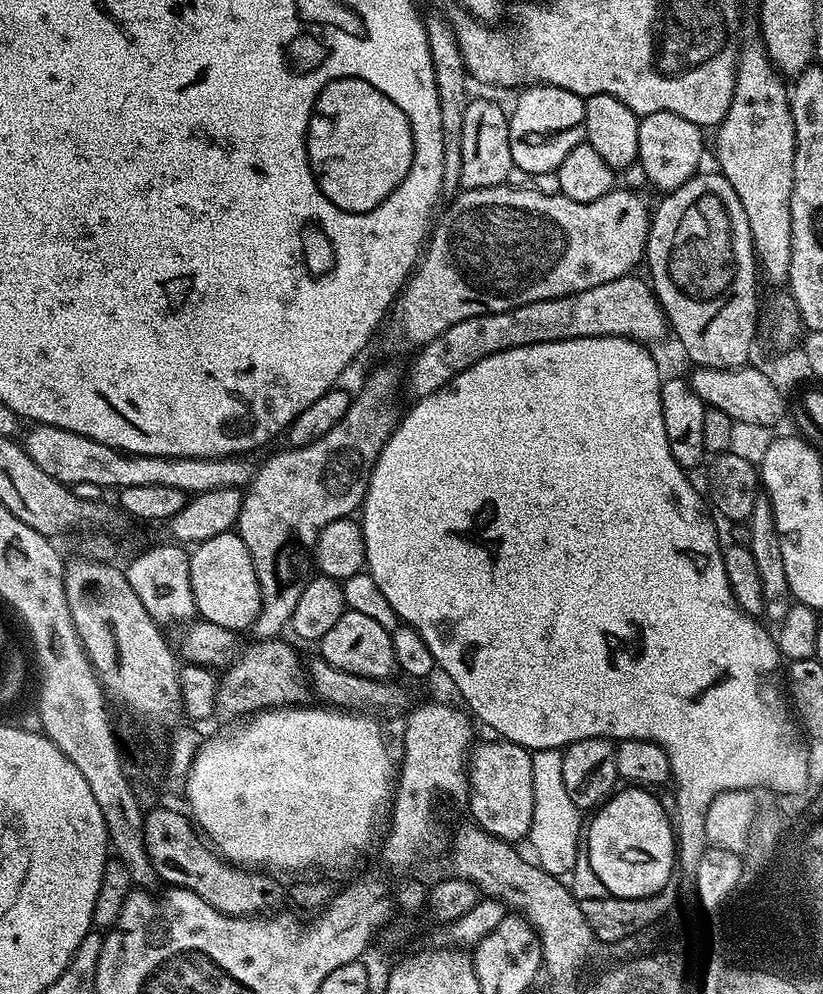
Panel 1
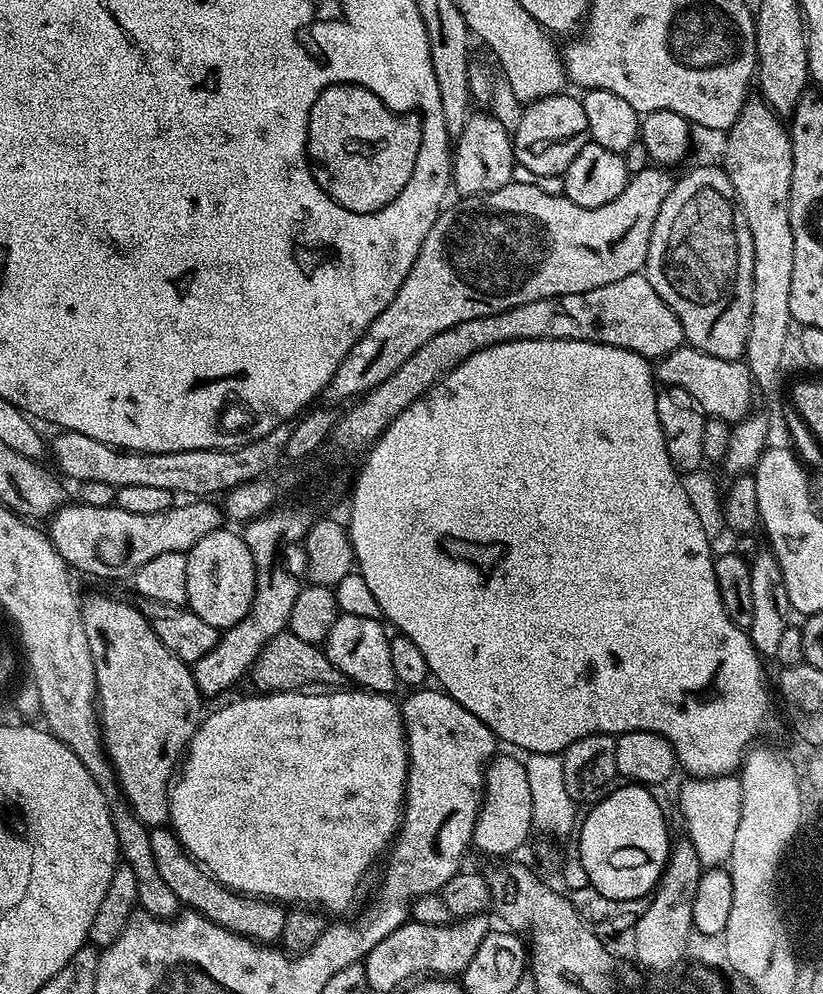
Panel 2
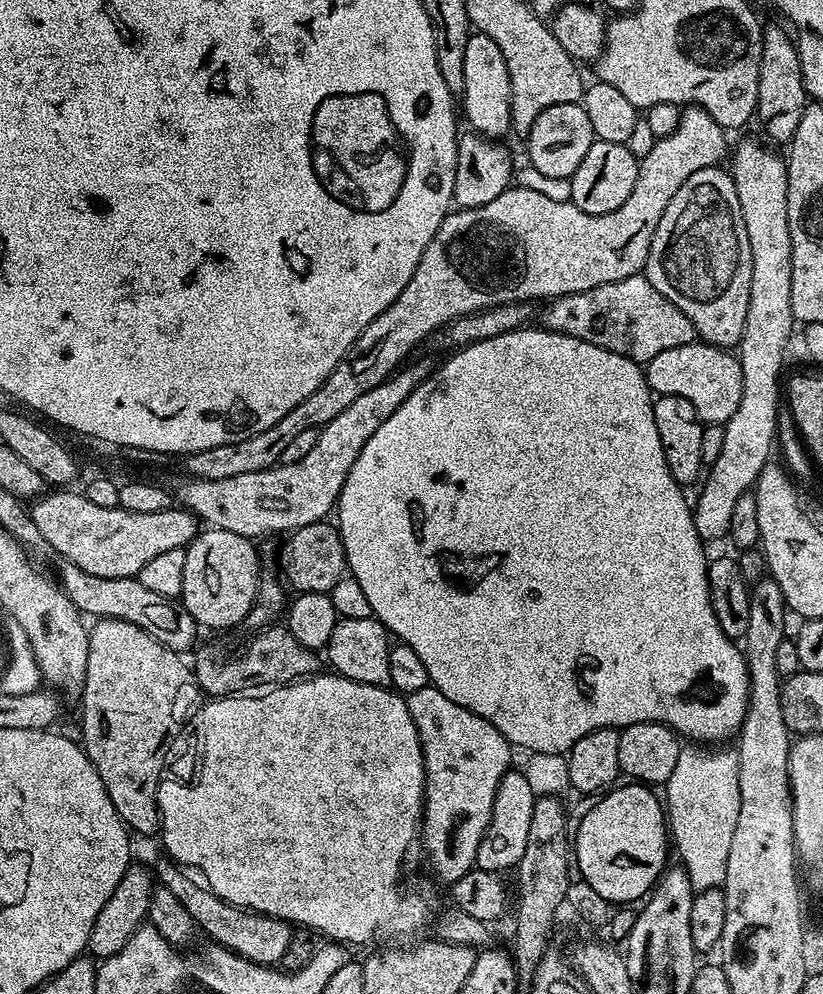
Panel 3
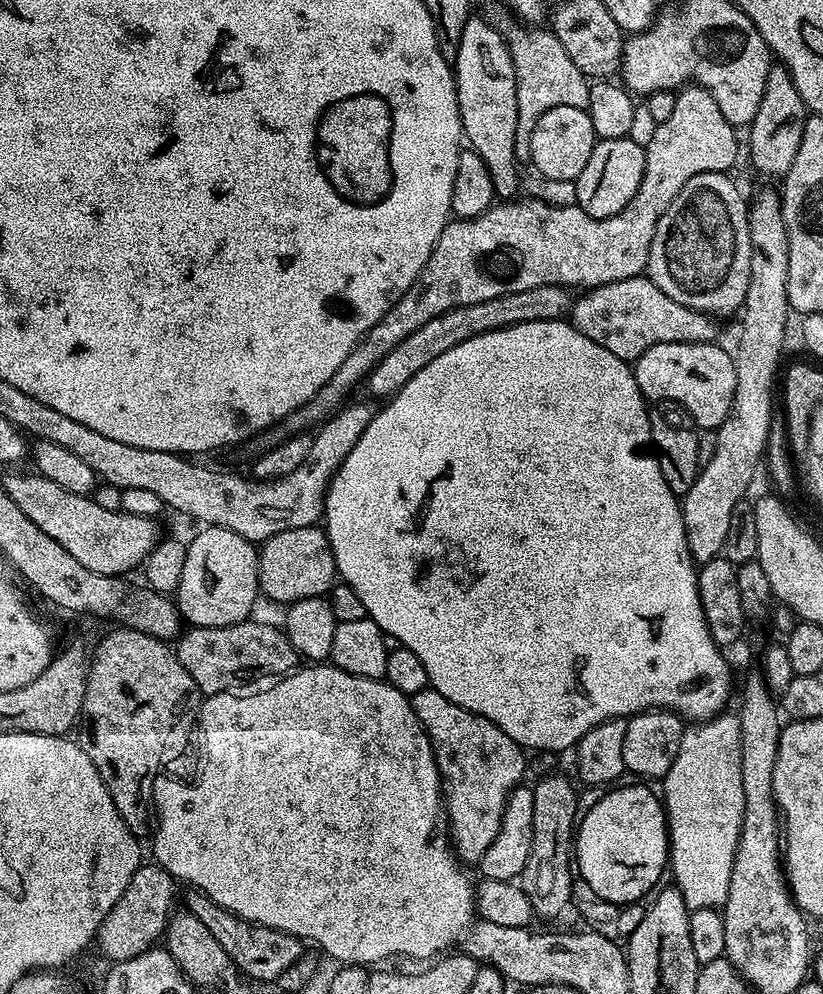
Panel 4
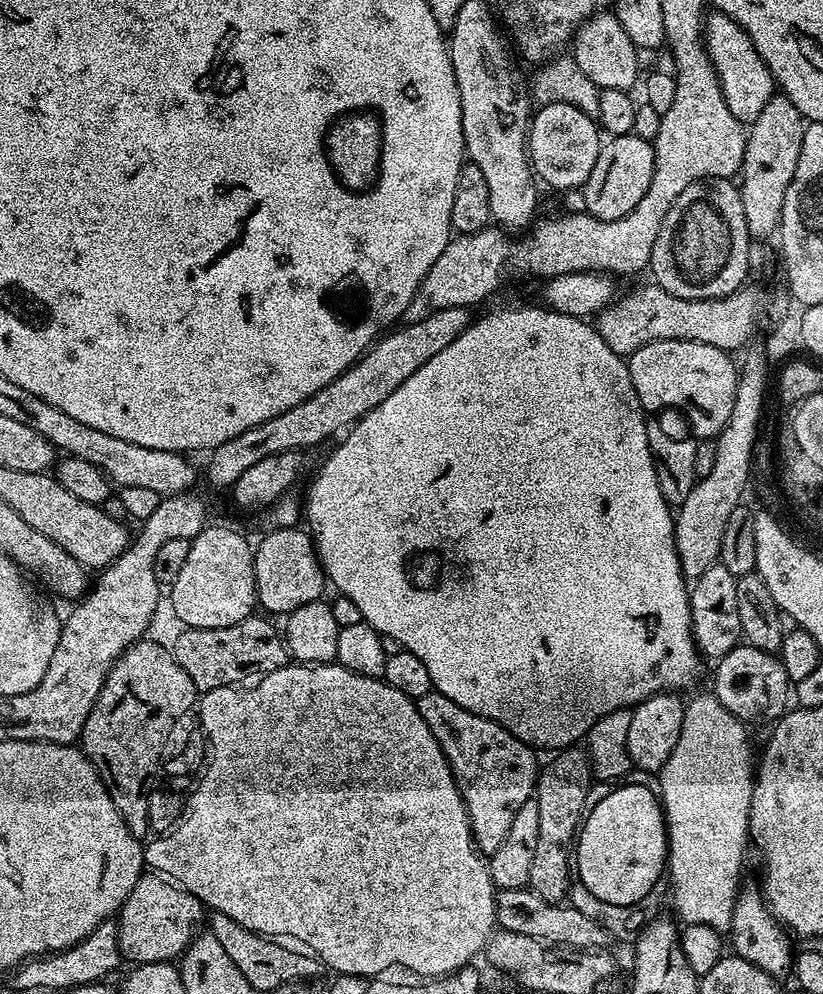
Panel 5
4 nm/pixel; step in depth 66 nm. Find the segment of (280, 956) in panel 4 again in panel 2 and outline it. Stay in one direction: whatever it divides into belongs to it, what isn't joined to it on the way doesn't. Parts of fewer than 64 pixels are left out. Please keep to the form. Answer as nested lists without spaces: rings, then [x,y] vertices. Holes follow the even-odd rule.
[[[171,827],[153,828],[151,834],[150,850],[154,850],[154,862],[158,862],[158,874],[162,874],[166,882],[170,882],[170,890],[174,890],[174,894],[185,909],[202,914],[210,918],[210,922],[244,936],[247,940],[272,946],[281,939],[288,913],[279,903],[232,892],[224,884],[219,884],[189,856]]]

